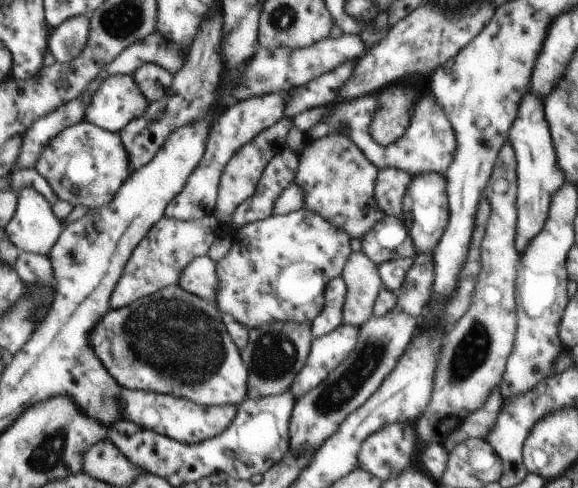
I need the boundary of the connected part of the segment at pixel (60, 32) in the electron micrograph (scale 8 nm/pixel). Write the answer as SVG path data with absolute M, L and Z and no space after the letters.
M89 16L71 17L49 31L48 50L58 63L67 63L82 53L89 38Z

